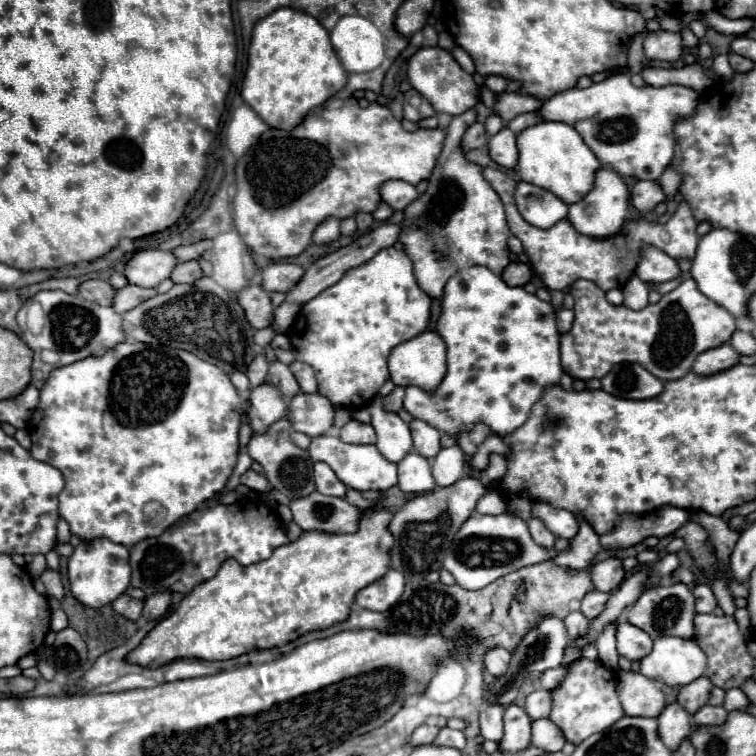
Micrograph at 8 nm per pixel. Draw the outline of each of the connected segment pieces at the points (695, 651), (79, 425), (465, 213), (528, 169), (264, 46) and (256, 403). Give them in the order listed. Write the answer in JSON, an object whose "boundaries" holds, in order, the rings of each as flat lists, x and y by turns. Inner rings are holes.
{"boundaries":[[[657,637,653,641,653,649,647,657,641,661,641,673,649,679,663,681,665,685,687,685,699,677,705,675,707,669,707,657,703,655,701,647,693,639,681,639,681,637]],[[125,341,107,355,87,357,51,371,27,431,33,441,31,455,57,467,65,477,59,515,69,523,71,533,83,541,107,537,131,547,139,539,161,535,225,487,237,463,241,415,243,403,219,367,189,351],[147,503,159,503,165,511,147,517,143,511]],[[467,109,465,113,455,115,445,127,447,139,429,177,429,187,405,209,405,219,401,223,403,231,399,241,405,245,405,253,413,261,419,287,433,299,443,297,443,283,447,283,455,271,465,271,471,265,483,265,501,275,509,263,507,239,511,231,505,221,503,203,495,189,483,179,481,167,469,163,459,147,463,133,475,121,477,111]],[[545,121,523,129,517,135,517,149,517,173,521,175,521,179,559,195,559,199,563,199,567,205,577,203,579,199,583,199,583,195,587,195,587,191,591,191,595,167,601,167,599,159,585,145,581,135,571,125,559,121]],[[281,7,255,23,241,97,267,125,279,129,295,127,307,111,323,105,345,83,347,73,331,47,329,33,315,17]],[[261,383,253,387,249,395,249,403,251,407,247,411,247,419,255,433,267,431,267,427,283,419,287,411,287,399,271,383]]]}

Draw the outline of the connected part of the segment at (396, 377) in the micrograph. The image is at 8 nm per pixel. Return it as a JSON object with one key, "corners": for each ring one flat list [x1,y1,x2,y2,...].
{"corners":[[425,331,389,353,389,373,395,385,417,385,433,391,445,375,445,343,435,331]]}

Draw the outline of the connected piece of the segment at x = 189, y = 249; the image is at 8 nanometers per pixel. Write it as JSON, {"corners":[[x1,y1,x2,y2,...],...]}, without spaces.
{"corners":[[207,239,207,241,199,241,199,243,195,243,195,245,177,247,177,249,173,249,171,253,177,257,177,261,191,261,191,259,197,259,203,251,211,249,211,245,213,245,213,243]]}

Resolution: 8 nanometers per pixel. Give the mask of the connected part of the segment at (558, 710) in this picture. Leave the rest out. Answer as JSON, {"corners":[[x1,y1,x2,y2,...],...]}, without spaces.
{"corners":[[585,657,577,659,567,667,565,679,551,691,551,715,549,719,563,731,565,739,573,745,579,745,593,733,605,731,611,723,623,717,623,707,615,693,615,675,605,669,599,661,589,661]]}

